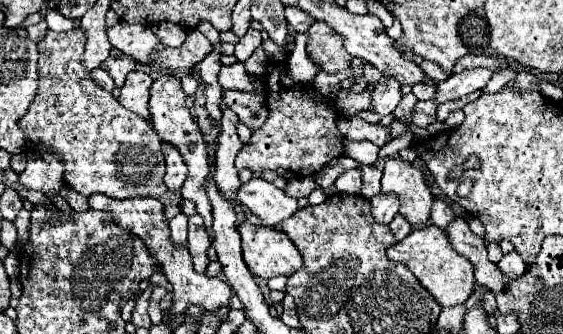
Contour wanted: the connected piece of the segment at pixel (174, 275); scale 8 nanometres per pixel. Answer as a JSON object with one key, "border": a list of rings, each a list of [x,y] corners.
{"border":[[[98,193],[98,195],[92,195],[88,199],[88,203],[90,203],[90,209],[100,209],[100,211],[110,213],[120,229],[126,229],[126,231],[134,233],[136,237],[140,237],[144,241],[144,245],[148,247],[152,257],[160,263],[162,273],[172,283],[172,289],[174,289],[174,297],[172,297],[170,307],[172,315],[182,313],[190,303],[204,305],[204,309],[208,309],[208,311],[230,303],[230,297],[232,297],[230,287],[220,277],[208,277],[204,273],[196,273],[194,267],[192,267],[192,257],[190,257],[188,247],[172,243],[168,219],[164,215],[164,205],[158,199],[154,199],[154,197],[134,197],[134,199],[116,201],[116,199],[110,199],[110,197],[104,197],[104,195]]]}

